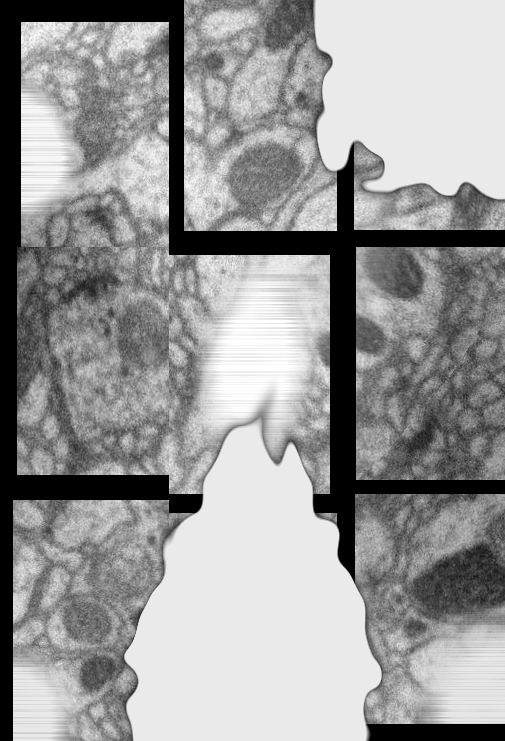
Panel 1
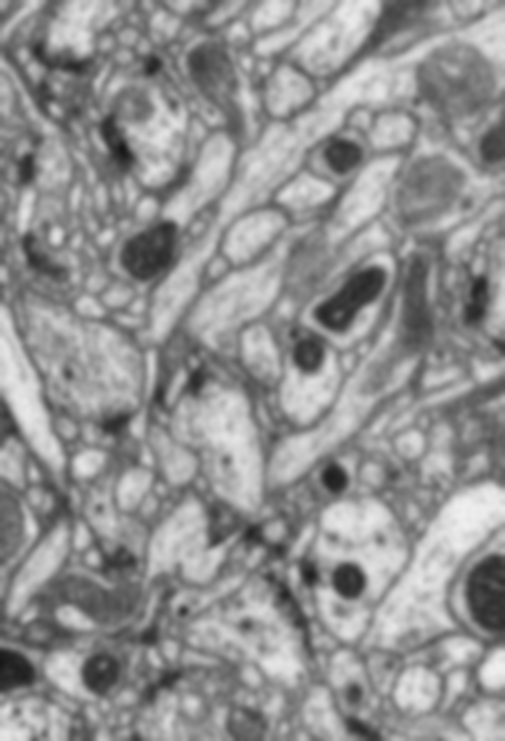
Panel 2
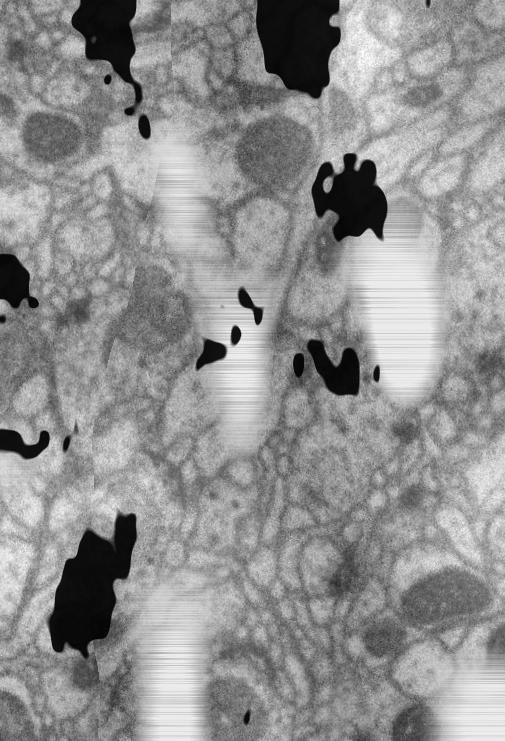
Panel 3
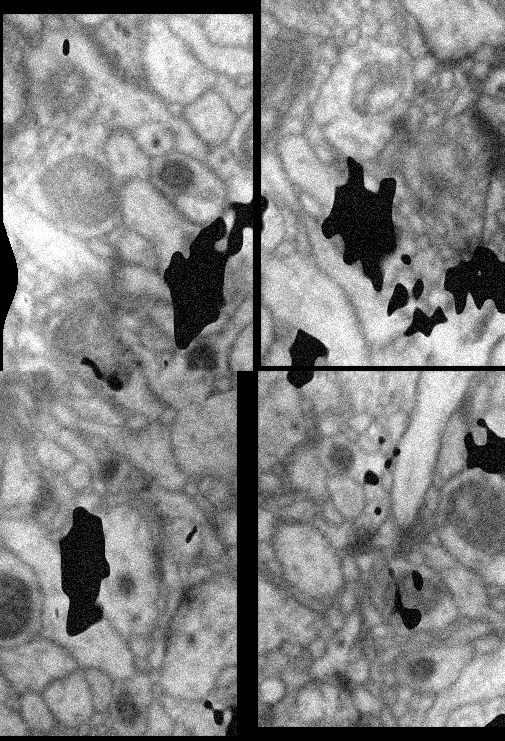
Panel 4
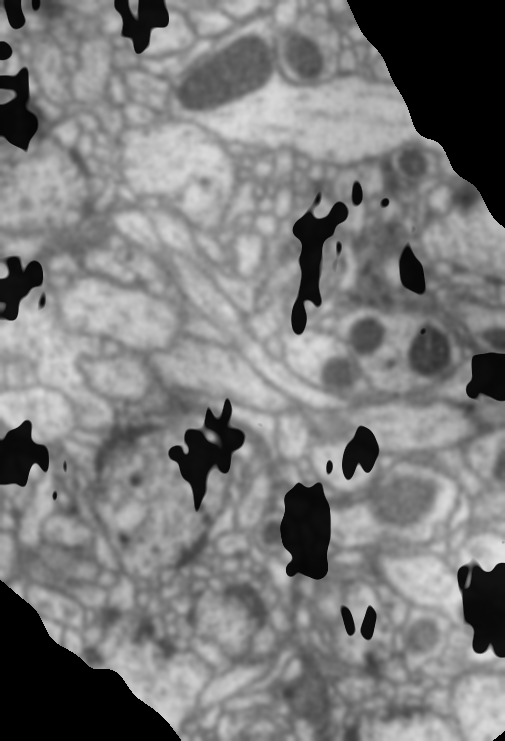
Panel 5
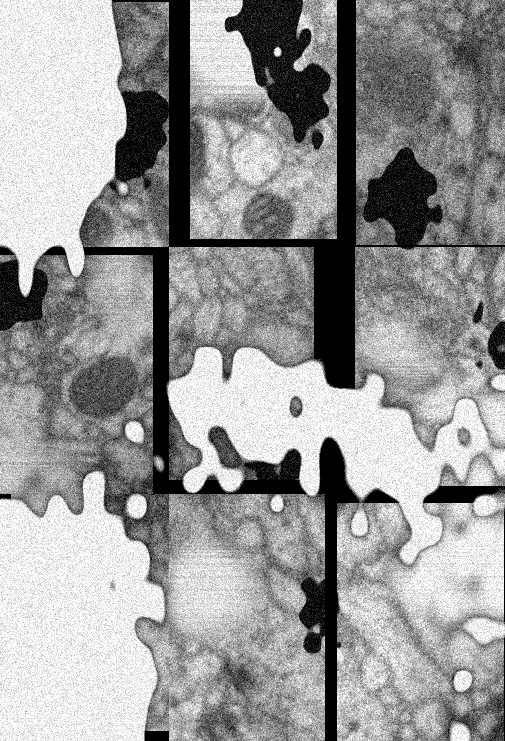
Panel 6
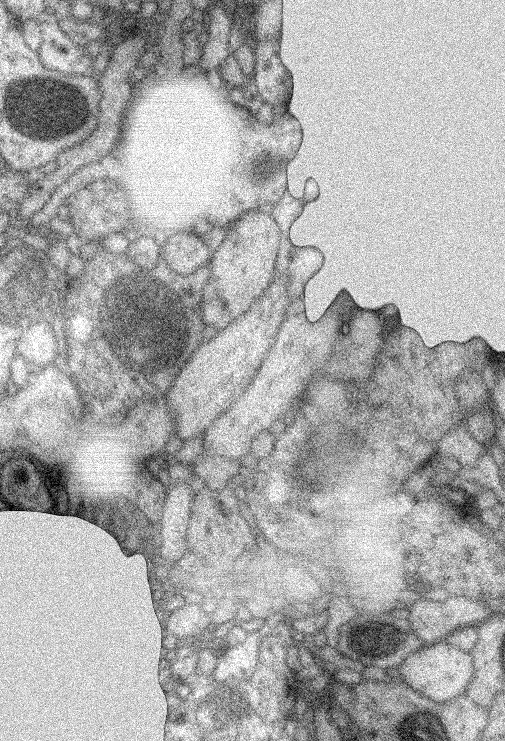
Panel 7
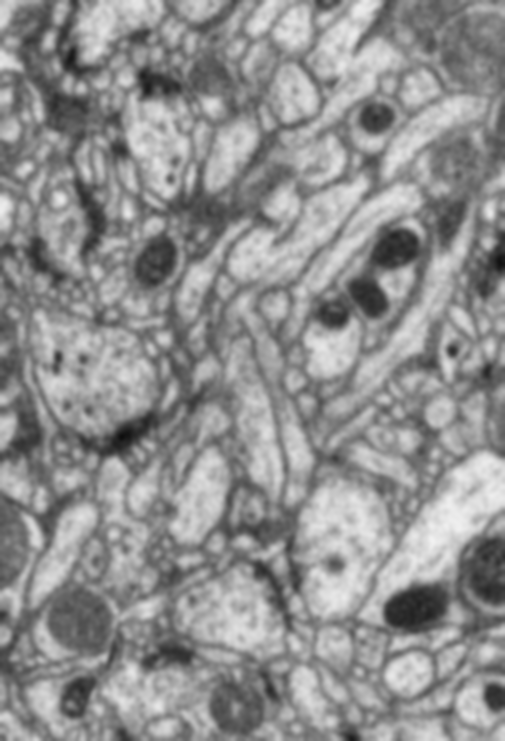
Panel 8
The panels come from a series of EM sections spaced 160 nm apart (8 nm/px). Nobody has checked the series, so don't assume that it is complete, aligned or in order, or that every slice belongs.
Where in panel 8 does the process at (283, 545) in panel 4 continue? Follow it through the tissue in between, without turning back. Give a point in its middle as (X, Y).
(199, 505)

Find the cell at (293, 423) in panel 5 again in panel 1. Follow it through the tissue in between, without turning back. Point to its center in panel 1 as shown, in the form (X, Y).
(194, 317)

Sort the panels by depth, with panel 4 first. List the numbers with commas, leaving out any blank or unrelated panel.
4, 2, 8, 5, 1, 3, 6, 7

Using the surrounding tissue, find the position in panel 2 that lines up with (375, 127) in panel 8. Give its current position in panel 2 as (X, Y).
(349, 155)

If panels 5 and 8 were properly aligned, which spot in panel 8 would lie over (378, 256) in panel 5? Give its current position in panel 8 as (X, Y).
(440, 352)

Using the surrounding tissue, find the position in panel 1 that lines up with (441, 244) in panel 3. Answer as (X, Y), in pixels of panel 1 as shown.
(453, 289)

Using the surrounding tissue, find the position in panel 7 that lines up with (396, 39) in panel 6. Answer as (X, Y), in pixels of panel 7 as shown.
(126, 275)

